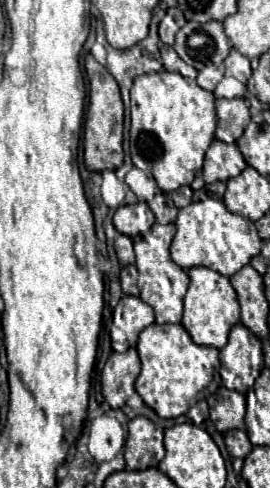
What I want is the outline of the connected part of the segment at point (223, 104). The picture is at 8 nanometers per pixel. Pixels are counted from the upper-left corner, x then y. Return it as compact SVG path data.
M216 99L216 115L216 139L224 143L236 143L250 121L248 103L244 99Z

